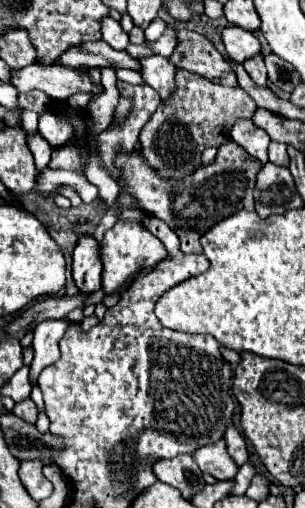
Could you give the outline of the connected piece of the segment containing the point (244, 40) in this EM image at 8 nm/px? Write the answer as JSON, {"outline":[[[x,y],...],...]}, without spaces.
{"outline":[[[225,27],[223,31],[223,45],[225,45],[225,51],[231,59],[235,59],[237,63],[243,63],[247,61],[249,57],[255,57],[261,53],[261,43],[259,39],[251,33],[251,31],[245,31],[241,27]]]}

